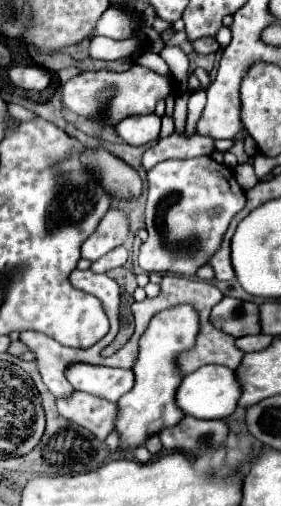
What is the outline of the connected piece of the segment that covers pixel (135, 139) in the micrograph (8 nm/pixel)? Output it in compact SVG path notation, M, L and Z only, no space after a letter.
M156 113L126 117L116 125L116 133L128 145L134 145L134 147L146 145L146 143L158 139L158 135L160 135L160 117Z

